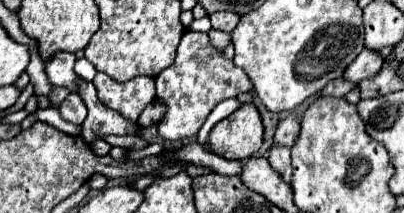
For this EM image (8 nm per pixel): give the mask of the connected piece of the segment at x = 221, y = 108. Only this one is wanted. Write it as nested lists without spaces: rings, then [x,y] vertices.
[[[225,99],[225,101],[221,101],[221,103],[217,103],[215,105],[215,109],[209,113],[209,117],[205,119],[205,123],[203,123],[203,127],[201,127],[201,131],[199,131],[199,135],[197,135],[197,141],[203,145],[203,143],[207,143],[207,137],[209,137],[209,131],[213,129],[213,125],[215,123],[219,123],[221,119],[225,119],[227,115],[231,115],[237,107],[239,107],[241,103],[237,103],[235,99]]]

